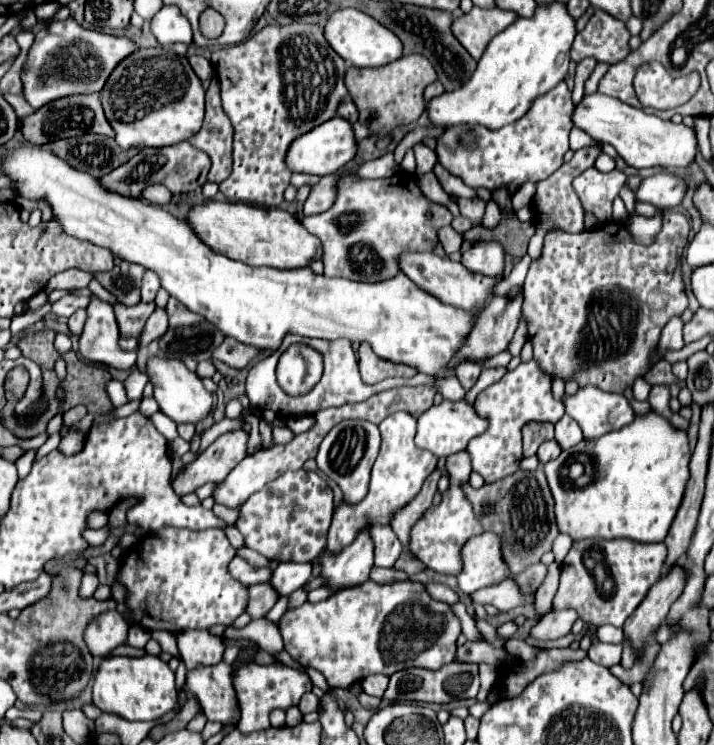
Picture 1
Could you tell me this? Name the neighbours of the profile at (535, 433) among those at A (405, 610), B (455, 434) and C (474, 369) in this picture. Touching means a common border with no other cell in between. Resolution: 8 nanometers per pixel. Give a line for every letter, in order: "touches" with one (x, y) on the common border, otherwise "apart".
A: apart
B: apart
C: apart

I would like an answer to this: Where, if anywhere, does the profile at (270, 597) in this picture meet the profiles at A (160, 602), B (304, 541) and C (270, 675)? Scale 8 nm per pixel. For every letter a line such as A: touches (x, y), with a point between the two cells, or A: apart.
A: touches (248, 599)
B: apart
C: apart

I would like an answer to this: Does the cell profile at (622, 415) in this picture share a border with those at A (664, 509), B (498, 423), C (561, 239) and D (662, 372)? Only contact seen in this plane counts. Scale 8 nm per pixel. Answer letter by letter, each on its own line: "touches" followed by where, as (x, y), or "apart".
A: touches (611, 430)
B: touches (563, 406)
C: touches (601, 389)
D: apart

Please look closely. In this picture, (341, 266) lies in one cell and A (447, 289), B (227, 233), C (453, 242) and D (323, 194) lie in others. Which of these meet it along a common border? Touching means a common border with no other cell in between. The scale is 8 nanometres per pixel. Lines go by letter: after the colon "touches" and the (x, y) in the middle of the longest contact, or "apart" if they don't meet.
A: touches (409, 251)
B: touches (314, 236)
C: touches (440, 229)
D: touches (332, 203)

